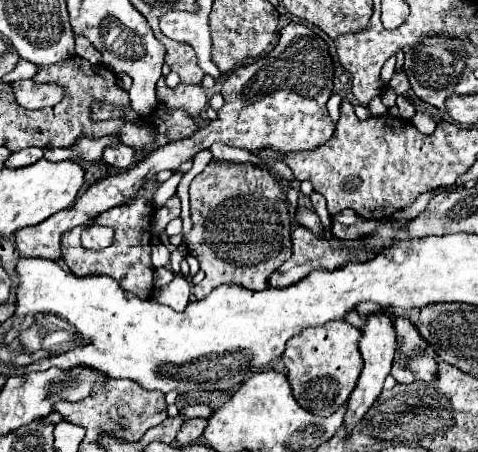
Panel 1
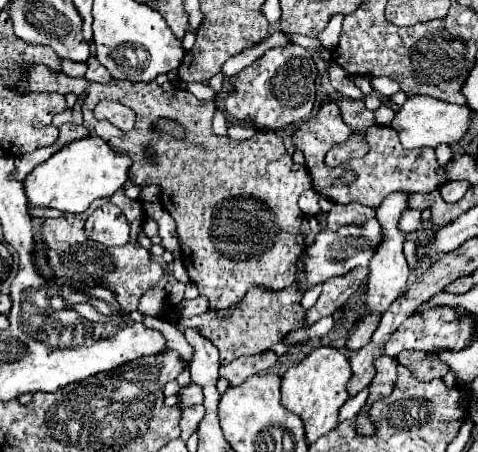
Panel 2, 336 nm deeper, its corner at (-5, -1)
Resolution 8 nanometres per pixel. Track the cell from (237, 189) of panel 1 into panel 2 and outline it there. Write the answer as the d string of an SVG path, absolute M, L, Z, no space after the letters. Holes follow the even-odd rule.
M35 65L29 69L27 83L17 85L19 93L56 92L62 95L68 93L83 93L87 91L87 103L83 109L83 117L87 119L87 129L91 137L105 139L115 151L123 151L133 159L131 167L131 181L137 185L159 185L161 187L161 205L177 223L177 237L181 243L181 259L189 273L189 279L197 285L199 293L209 299L211 309L227 309L239 303L247 289L259 285L269 291L281 291L295 281L297 273L297 259L305 249L305 239L301 235L301 221L303 213L297 205L299 195L305 189L311 189L311 177L305 169L291 171L293 161L287 153L283 139L269 131L269 133L255 133L251 139L245 141L231 141L229 137L219 137L211 129L211 109L215 105L211 101L199 101L189 91L179 89L179 97L173 93L163 91L155 81L151 83L131 83L131 81L117 81L111 79L109 83L87 83L83 77L73 79L63 73L55 75L43 65ZM101 99L119 101L131 107L137 115L137 123L129 133L113 129L109 123L99 123L93 117L93 109ZM167 117L179 123L185 129L185 137L175 141L173 135L155 133L153 125L157 119ZM147 145L153 149L153 161L145 155Z

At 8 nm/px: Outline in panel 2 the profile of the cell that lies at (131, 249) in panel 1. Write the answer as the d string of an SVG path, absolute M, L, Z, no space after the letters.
M119 189L117 193L113 193L109 197L109 201L115 203L123 211L123 215L127 217L127 221L131 225L131 237L129 237L129 241L125 245L121 245L121 247L105 247L101 243L93 243L89 239L83 239L85 237L85 227L83 225L85 225L89 213L95 211L97 207L101 207L99 201L95 201L91 205L91 209L87 209L81 215L61 213L55 219L45 219L43 225L41 225L41 241L45 243L45 255L47 255L47 261L49 261L53 277L73 279L73 281L79 281L83 285L107 287L115 295L117 303L121 305L121 311L129 313L129 311L137 309L139 297L147 289L151 289L153 285L157 285L157 281L163 275L163 269L161 269L159 263L149 261L147 249L143 249L137 243L137 233L139 233L139 229L143 225L143 207L141 207L141 201L127 199L125 193L123 193L123 189Z

